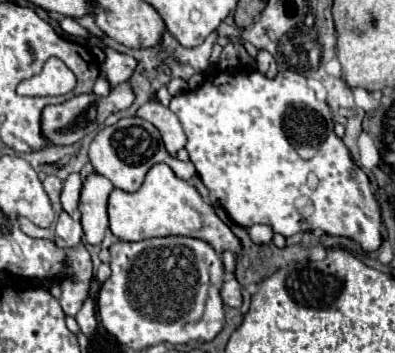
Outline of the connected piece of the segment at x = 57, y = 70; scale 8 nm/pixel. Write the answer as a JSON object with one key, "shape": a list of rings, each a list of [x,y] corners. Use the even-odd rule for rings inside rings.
{"shape":[[[52,57],[44,64],[44,70],[18,84],[20,96],[60,96],[72,92],[76,76],[62,60]]]}

